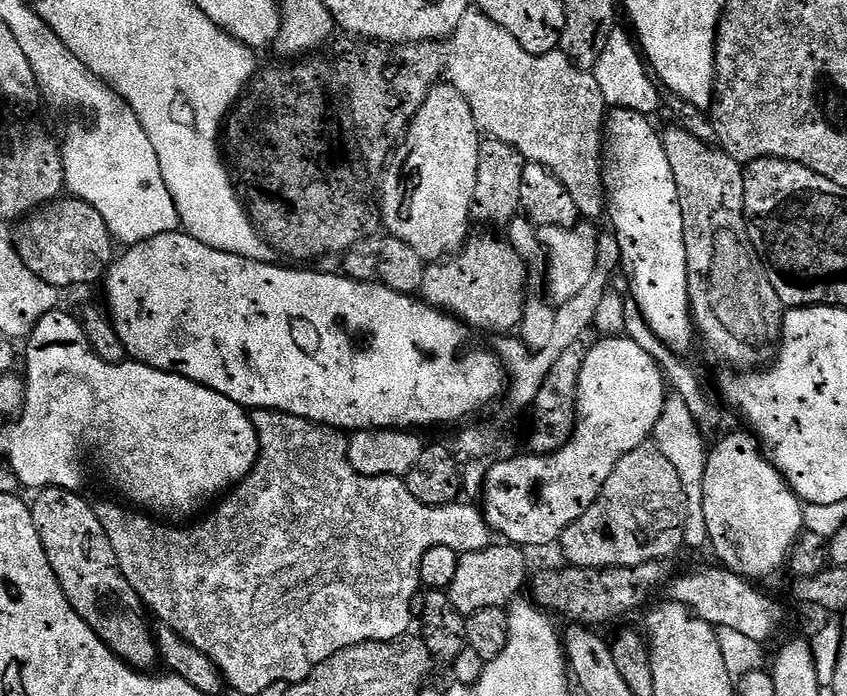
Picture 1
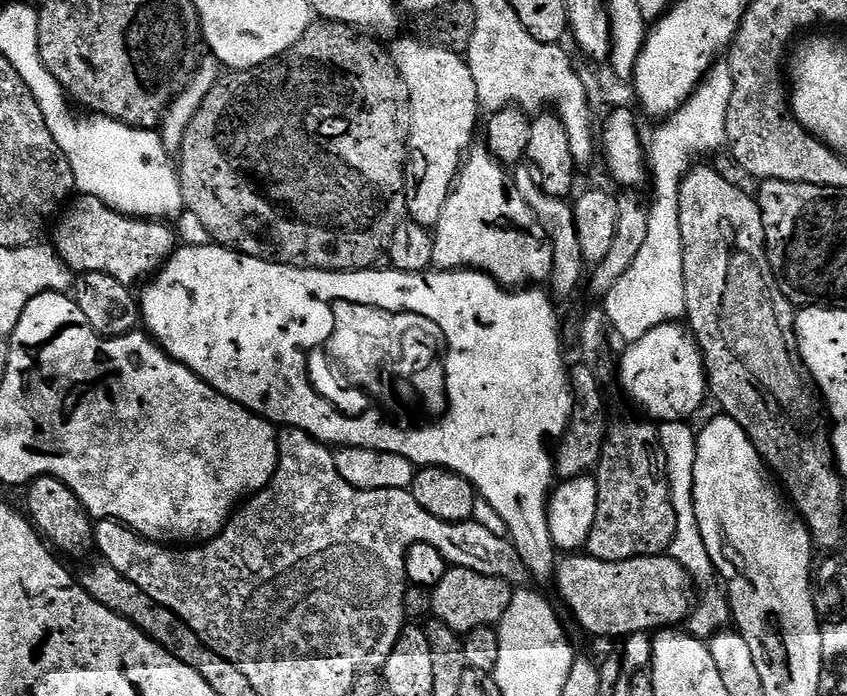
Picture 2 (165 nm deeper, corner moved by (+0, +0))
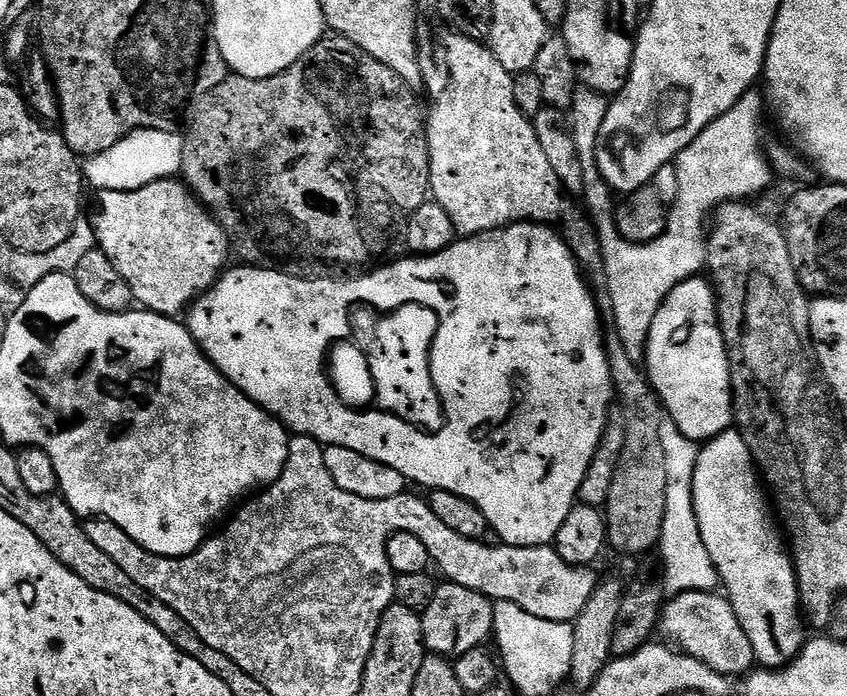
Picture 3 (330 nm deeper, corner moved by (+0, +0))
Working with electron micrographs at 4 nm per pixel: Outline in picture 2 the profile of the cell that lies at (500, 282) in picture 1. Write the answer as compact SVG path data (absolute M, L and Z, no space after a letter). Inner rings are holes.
M476 146L467 153L452 192L446 198L446 206L442 206L442 218L434 226L432 263L437 269L455 272L471 268L486 272L509 290L551 281L552 243L508 172L505 165L489 154L487 147Z

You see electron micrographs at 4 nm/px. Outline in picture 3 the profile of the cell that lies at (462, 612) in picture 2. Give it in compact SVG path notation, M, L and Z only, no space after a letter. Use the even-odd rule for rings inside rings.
M444 582L437 587L434 598L430 598L430 606L424 608L420 621L425 649L434 656L455 658L466 654L466 650L489 643L494 632L494 604L488 597L478 594L478 590L466 590L466 586Z

